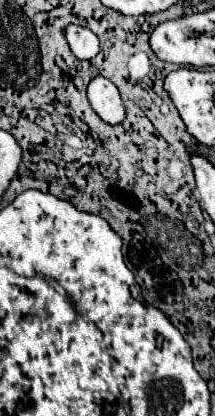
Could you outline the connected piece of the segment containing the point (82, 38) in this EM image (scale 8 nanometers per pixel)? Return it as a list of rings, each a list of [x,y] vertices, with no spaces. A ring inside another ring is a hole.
[[[71,24],[65,28],[65,36],[67,36],[71,52],[79,60],[91,60],[99,54],[99,38],[89,28]]]

